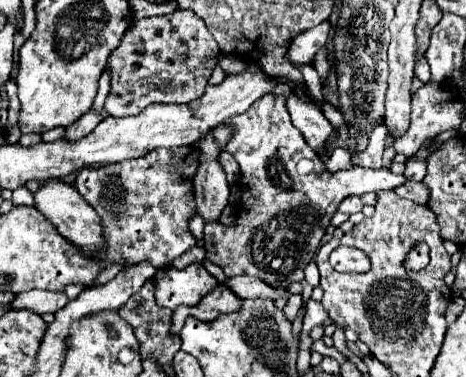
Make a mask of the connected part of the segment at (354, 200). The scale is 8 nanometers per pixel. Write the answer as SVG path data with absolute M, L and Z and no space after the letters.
M349 196L339 204L339 212L343 214L355 214L355 212L361 212L361 208L363 208L363 202L359 196Z

